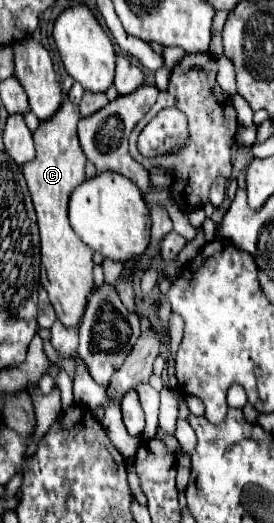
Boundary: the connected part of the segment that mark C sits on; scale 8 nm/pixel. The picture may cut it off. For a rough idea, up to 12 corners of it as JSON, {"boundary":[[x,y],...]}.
{"boundary":[[66,96],[22,166],[50,302],[78,326],[94,288],[92,250],[68,224],[84,182],[80,110]]}

